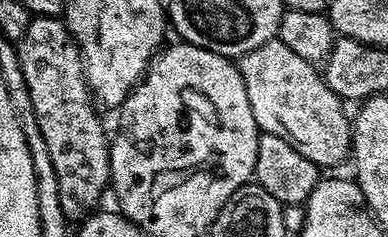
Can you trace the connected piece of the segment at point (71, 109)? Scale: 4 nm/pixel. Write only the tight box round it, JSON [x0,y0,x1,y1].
[18,16,112,221]

